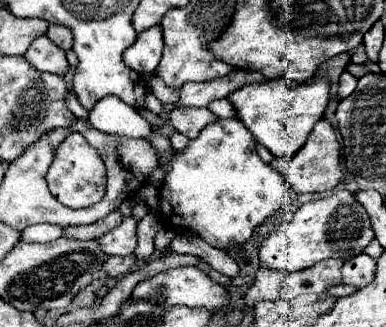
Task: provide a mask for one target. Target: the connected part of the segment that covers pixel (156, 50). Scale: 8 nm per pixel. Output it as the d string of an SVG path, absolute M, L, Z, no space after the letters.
M156 25L148 31L142 31L132 47L124 51L124 63L136 71L152 75L160 63L162 57L162 29Z

